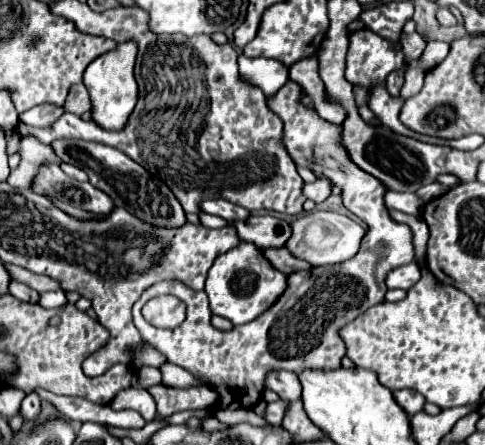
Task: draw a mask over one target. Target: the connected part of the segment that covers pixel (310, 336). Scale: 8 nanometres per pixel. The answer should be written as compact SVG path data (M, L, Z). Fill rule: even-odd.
M288 81L276 95L266 97L268 109L274 111L282 123L284 123L284 147L288 151L288 155L292 157L292 161L296 165L302 165L306 169L310 169L316 175L322 175L326 179L330 179L336 187L342 189L342 199L344 199L344 207L348 211L352 211L354 215L358 215L366 225L368 231L364 235L362 247L358 251L358 255L346 263L338 263L334 267L314 267L312 271L298 271L294 275L288 277L288 291L282 295L282 299L278 299L278 303L274 303L274 307L270 307L268 311L264 311L258 319L244 323L244 325L236 325L230 331L220 331L216 327L210 325L210 307L208 307L208 297L204 291L194 291L190 287L186 287L186 283L180 283L178 279L170 279L170 281L160 281L150 285L140 299L134 303L132 313L134 313L134 325L138 327L140 335L144 337L144 341L148 341L150 345L154 345L154 349L158 349L168 361L180 365L182 369L190 371L198 381L202 381L204 385L208 385L210 389L214 389L218 393L218 401L208 409L210 413L214 411L224 411L224 409L252 409L260 397L262 391L266 389L266 375L278 369L288 369L292 373L302 373L306 369L326 369L326 371L334 371L338 367L342 367L342 359L346 357L346 343L340 337L340 329L344 325L348 325L350 321L354 321L358 315L362 315L366 309L378 305L384 301L386 295L386 285L384 285L384 277L390 269L396 269L400 265L408 265L414 261L414 247L412 247L412 231L408 225L404 223L396 223L390 213L388 207L384 203L384 195L386 195L386 185L380 183L374 175L366 173L364 169L360 169L358 165L354 165L354 161L350 159L348 149L342 143L342 125L330 123L326 119L322 119L318 115L318 111L314 111L314 107L308 107L302 103L302 99L306 97L306 91L296 83L296 81ZM156 295L176 295L178 299L182 299L186 303L186 321L182 325L178 325L176 329L158 329L152 327L140 313L142 305L156 297Z

